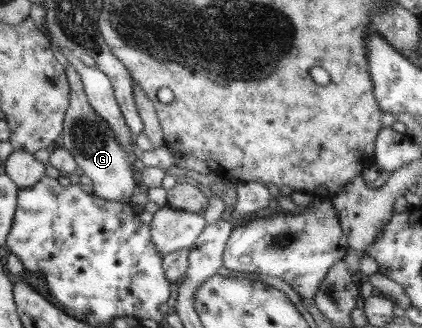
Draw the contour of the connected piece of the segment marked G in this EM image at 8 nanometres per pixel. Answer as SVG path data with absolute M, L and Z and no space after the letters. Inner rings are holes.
M67 63L64 67L69 85L69 104L63 113L63 126L60 135L60 146L64 148L82 169L83 174L90 179L93 185L93 194L105 200L122 203L129 202L135 182L132 180L131 159L117 142L107 123L99 118L85 97L79 75Z

